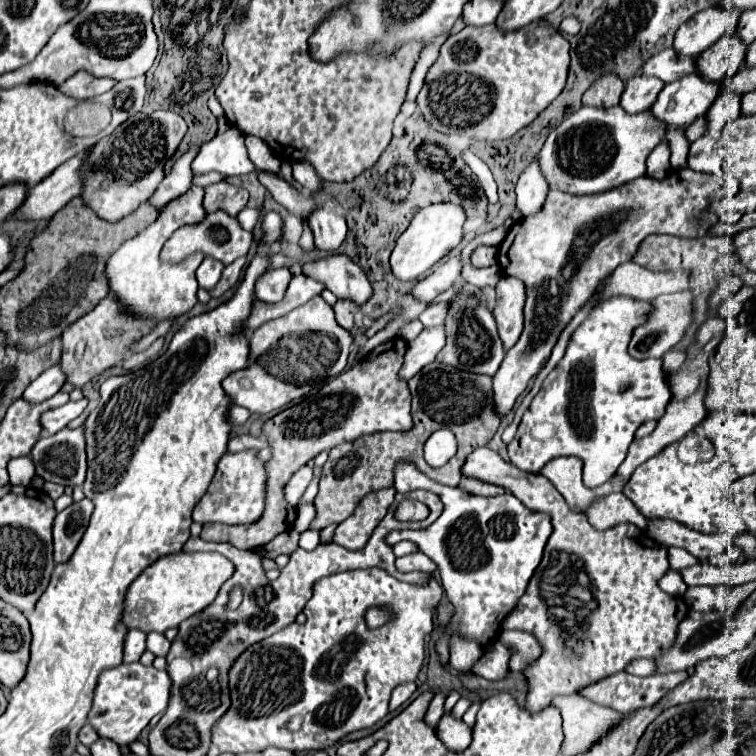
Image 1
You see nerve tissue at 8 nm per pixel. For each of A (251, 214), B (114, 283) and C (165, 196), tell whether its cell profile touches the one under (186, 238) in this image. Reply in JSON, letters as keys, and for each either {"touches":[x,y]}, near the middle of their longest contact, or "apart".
{"A":{"touches":[242,225]},"B":{"touches":[188,255]},"C":"apart"}

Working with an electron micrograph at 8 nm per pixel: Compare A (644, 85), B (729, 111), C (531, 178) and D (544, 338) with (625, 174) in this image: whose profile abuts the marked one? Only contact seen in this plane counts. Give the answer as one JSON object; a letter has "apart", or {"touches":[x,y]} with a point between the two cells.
{"A":{"touches":[634,113]},"B":"apart","C":{"touches":[542,173]},"D":{"touches":[596,193]}}

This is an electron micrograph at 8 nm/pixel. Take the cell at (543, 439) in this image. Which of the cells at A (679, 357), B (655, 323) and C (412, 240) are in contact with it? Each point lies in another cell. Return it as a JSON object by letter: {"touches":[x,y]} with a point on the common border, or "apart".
{"A":{"touches":[662,368]},"B":{"touches":[631,336]},"C":"apart"}

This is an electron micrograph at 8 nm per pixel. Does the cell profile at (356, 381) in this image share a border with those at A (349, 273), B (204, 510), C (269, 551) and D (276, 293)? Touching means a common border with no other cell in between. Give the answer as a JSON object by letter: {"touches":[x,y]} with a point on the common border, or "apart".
{"A":"apart","B":{"touches":[255,520]},"C":{"touches":[275,536]},"D":"apart"}

